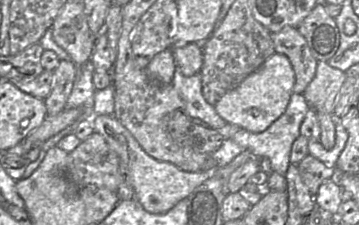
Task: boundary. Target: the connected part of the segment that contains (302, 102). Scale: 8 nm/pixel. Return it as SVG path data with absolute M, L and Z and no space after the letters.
M293 92L284 113L265 131L253 133L240 129L232 138L241 147L242 151L248 150L252 157L255 158L267 158L271 163L273 171L285 176L288 167L291 164L290 154L292 145L301 135L300 127L309 108L310 106L304 95L302 93Z

